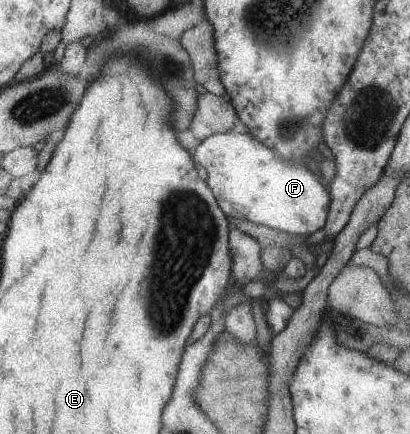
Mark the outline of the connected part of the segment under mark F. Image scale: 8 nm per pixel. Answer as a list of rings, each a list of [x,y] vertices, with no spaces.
[[[228,130],[209,135],[196,146],[191,159],[196,165],[204,167],[205,183],[225,216],[246,219],[292,235],[308,233],[316,236],[321,231],[331,200],[327,187],[319,183],[318,178],[304,165],[295,166],[280,159],[277,153],[255,140],[248,132],[240,134]]]

